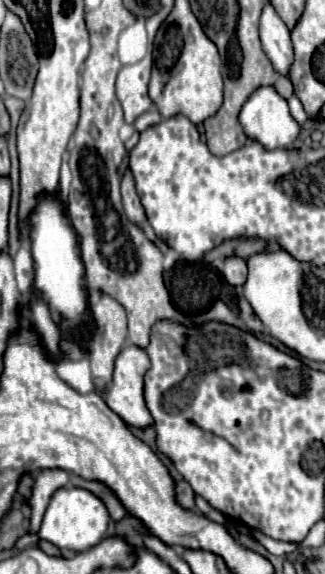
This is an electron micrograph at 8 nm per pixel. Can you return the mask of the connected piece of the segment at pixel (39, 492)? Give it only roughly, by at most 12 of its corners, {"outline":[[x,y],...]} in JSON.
{"outline":[[40,470],[32,492],[32,530],[54,490],[70,484],[66,470]]}

